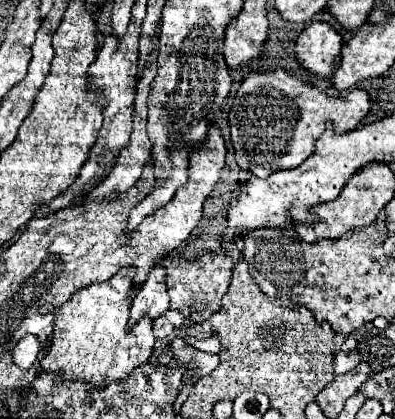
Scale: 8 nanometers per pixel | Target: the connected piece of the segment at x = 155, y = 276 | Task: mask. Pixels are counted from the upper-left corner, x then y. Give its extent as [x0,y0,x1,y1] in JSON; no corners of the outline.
[127,260,169,330]

